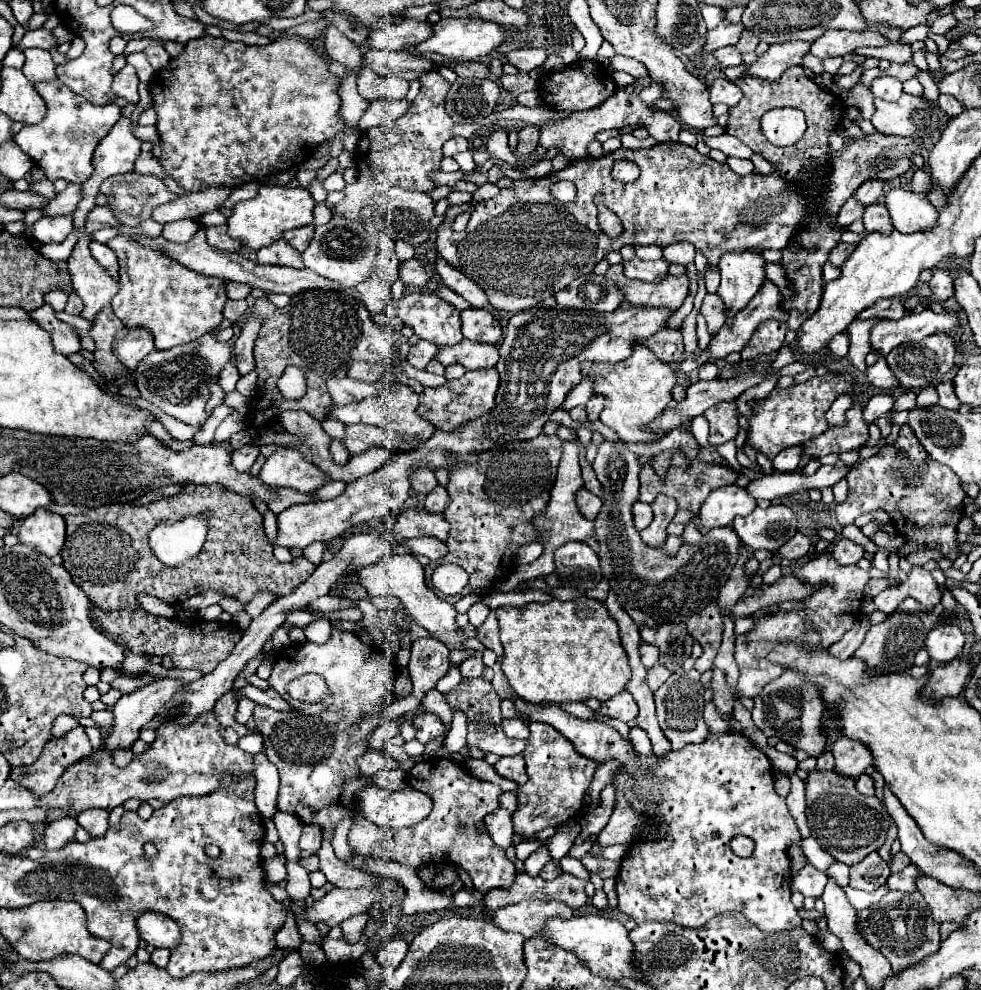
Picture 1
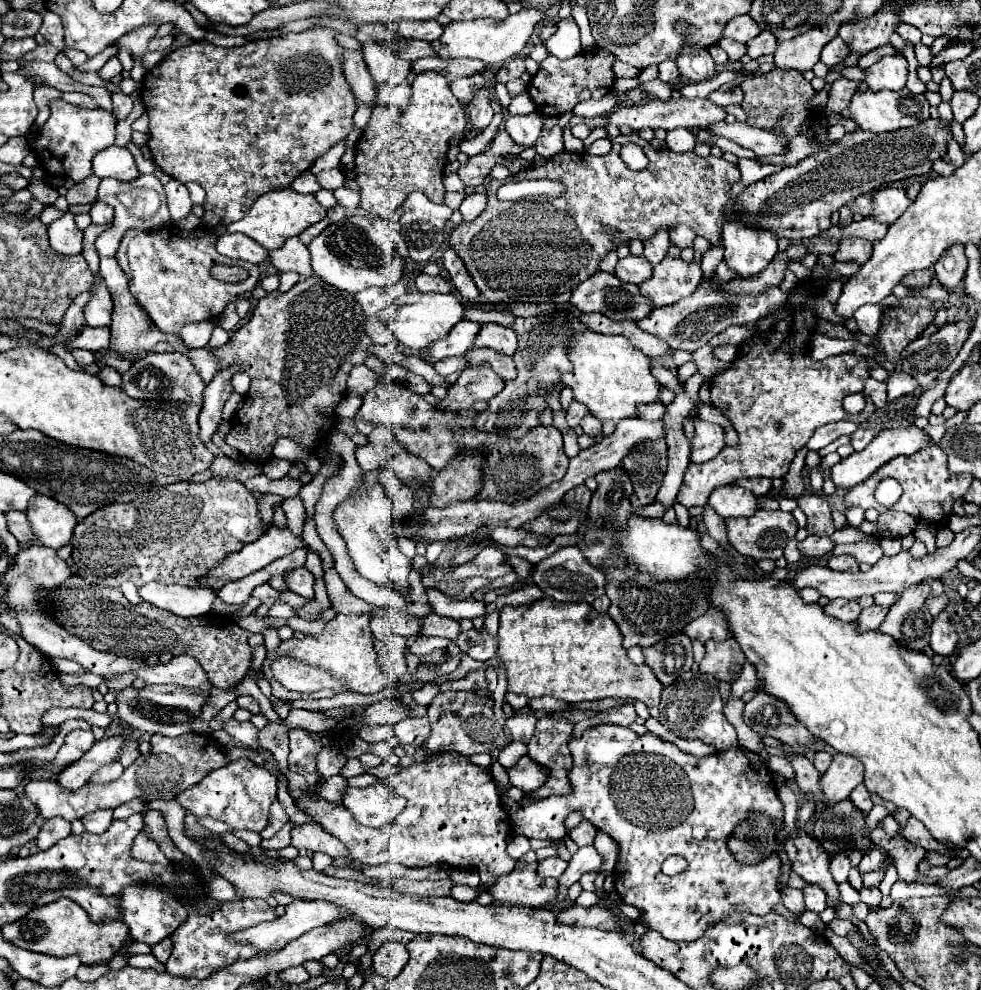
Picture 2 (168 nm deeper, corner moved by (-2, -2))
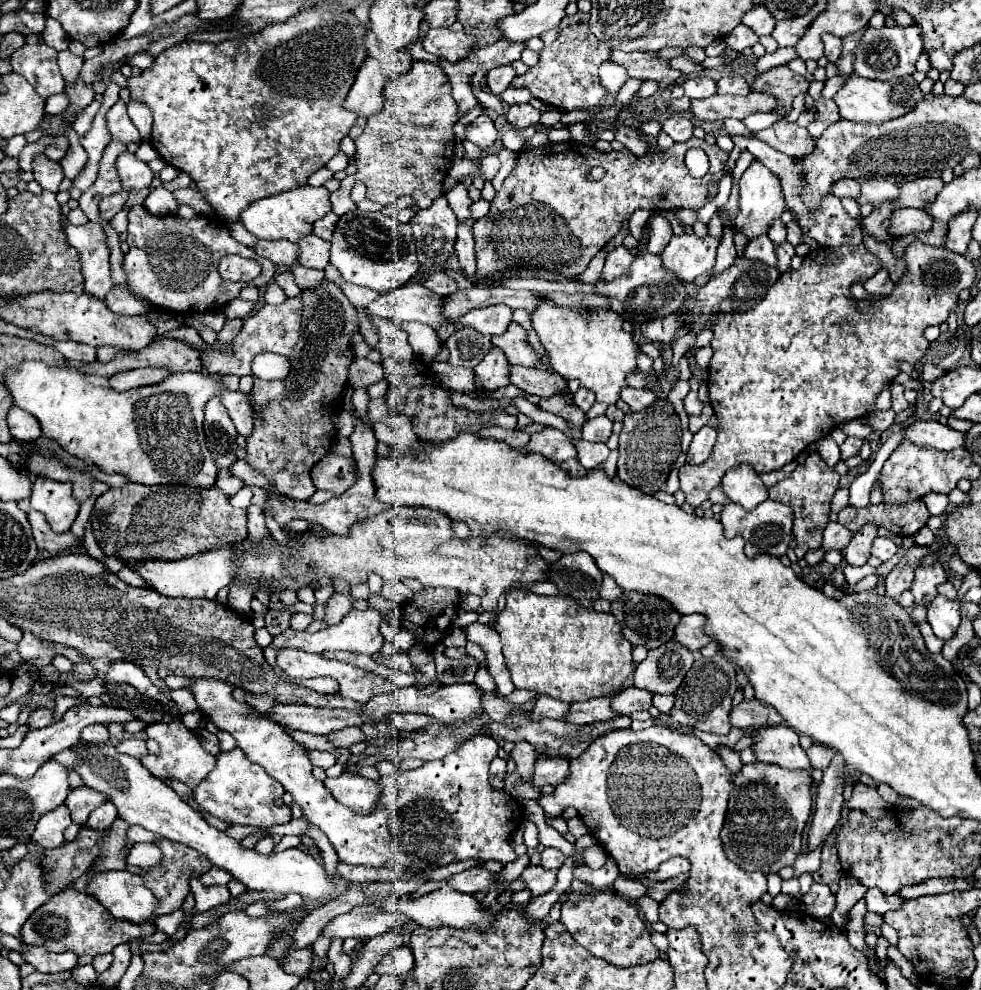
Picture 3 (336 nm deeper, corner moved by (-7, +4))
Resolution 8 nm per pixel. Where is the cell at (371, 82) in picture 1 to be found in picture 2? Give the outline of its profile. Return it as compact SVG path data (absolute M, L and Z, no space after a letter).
M365 44L363 58L375 84L401 84L411 72L409 62L399 58L393 44Z

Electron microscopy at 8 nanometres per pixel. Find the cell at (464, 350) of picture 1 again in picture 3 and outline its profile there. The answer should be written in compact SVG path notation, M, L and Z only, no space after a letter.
M512 366L510 368L510 384L516 388L536 394L540 398L550 398L554 394L562 394L570 404L574 404L572 394L566 388L566 380L560 378L560 374L550 370L534 370L524 366Z

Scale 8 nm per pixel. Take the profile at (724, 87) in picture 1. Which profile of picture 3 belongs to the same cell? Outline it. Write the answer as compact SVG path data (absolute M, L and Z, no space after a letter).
M732 76L732 78L722 78L718 82L718 92L720 94L738 94L738 96L746 96L750 92L748 82L742 76Z

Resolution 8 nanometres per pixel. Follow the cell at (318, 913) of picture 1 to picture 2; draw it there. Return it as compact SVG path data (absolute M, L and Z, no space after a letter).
M293 900L285 914L279 916L277 920L271 920L271 922L263 922L263 924L257 924L253 928L247 928L243 932L237 932L235 936L231 936L231 940L235 942L243 942L243 944L253 944L257 946L261 952L265 950L277 950L277 948L283 948L289 940L295 940L299 936L303 936L305 932L317 928L317 926L325 926L325 924L331 924L331 922L339 922L343 920L343 912L339 906L335 904L325 904L325 900L317 902L317 900Z

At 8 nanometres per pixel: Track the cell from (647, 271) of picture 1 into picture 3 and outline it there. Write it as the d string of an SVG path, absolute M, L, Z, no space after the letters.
M618 246L616 250L608 252L606 262L604 262L604 270L602 270L602 276L600 276L600 278L602 278L604 282L610 282L610 280L618 278L622 272L628 270L628 266L632 264L634 258L636 258L634 252L630 252L630 250L624 248L624 246Z

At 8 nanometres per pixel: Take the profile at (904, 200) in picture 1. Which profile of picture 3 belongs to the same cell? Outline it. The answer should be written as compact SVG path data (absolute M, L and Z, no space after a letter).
M870 178L860 184L860 196L856 198L858 204L872 204L880 206L886 202L894 202L898 198L898 186L892 182L886 182L882 178Z

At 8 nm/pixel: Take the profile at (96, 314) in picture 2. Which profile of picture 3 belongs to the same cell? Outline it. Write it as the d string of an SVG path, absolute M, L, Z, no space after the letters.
M88 222L84 226L66 224L66 238L68 244L78 250L82 276L84 276L84 290L94 294L96 298L104 300L104 296L112 290L110 278L110 250L104 240L104 230L98 222Z

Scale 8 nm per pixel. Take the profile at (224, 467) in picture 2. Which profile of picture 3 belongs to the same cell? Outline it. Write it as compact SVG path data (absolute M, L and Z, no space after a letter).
M220 470L218 472L218 480L216 480L216 486L220 488L220 490L224 490L226 494L230 494L230 496L234 496L242 486L244 486L244 482L240 480L240 478L236 478L230 470Z

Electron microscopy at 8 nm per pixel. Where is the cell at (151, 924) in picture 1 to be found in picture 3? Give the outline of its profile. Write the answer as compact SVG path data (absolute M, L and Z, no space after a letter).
M120 870L120 872L104 872L104 874L94 874L92 878L88 878L88 892L114 916L120 920L128 920L128 922L144 922L150 920L154 916L154 908L158 906L158 900L154 898L154 894L144 886L142 878L136 874L130 874L128 870Z

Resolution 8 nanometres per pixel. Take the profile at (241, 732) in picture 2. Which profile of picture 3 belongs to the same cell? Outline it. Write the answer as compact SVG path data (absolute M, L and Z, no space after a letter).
M198 678L192 680L190 690L196 696L196 702L202 710L208 710L210 720L220 728L230 732L236 738L238 748L252 762L260 764L274 780L278 780L286 792L294 796L294 802L302 808L304 816L316 824L332 842L340 862L344 864L362 864L362 866L388 866L396 876L406 872L424 870L430 866L446 866L450 862L458 862L464 858L482 858L482 860L500 860L504 864L516 860L516 852L508 844L508 836L520 826L522 808L514 802L514 798L504 790L494 790L488 782L490 762L498 756L498 744L488 736L474 736L464 746L458 746L452 754L446 754L442 760L426 762L416 770L394 770L392 774L382 778L382 794L376 810L372 814L354 814L350 808L338 804L326 790L322 782L312 776L312 764L308 758L308 750L298 744L282 726L274 724L260 714L254 714L252 706L240 704L232 698L232 686L222 680Z

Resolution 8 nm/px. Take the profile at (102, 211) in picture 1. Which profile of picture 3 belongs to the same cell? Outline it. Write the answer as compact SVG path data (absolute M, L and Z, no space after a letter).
M126 190L102 198L102 200L100 200L100 216L102 216L106 222L110 222L110 220L124 208L126 200L128 200L128 192L126 192Z

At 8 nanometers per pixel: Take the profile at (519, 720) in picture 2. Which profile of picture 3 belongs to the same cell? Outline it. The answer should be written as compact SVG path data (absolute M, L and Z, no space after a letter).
M540 694L530 716L532 716L534 720L542 720L542 718L562 720L562 718L568 714L568 708L570 708L568 702L560 702L560 700L556 700L556 698L552 698L552 696Z

